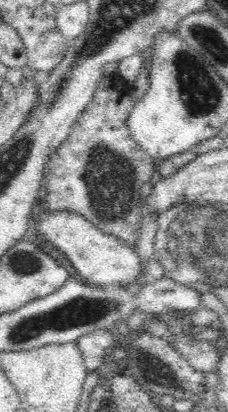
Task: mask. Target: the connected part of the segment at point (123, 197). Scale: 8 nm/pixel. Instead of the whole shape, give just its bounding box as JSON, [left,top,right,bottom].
[43,73,159,248]

